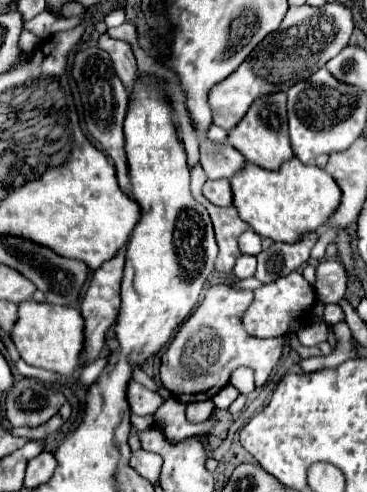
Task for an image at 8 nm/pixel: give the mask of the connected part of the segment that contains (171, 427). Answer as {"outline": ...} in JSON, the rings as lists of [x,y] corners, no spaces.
{"outline":[[[177,399],[165,401],[159,407],[159,411],[155,413],[155,421],[163,427],[165,437],[171,439],[171,441],[181,441],[181,439],[191,437],[191,435],[203,437],[217,425],[217,419],[213,415],[203,423],[189,423],[185,419],[185,413],[179,411],[179,401]]]}

